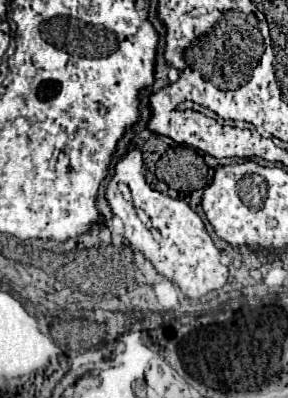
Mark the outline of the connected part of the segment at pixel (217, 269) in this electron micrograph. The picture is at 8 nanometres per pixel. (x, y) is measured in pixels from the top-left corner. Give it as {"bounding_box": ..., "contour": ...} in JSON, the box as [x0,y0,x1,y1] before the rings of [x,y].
{"bounding_box":[105,143,227,299],"contour":[[[133,143],[115,163],[115,175],[105,185],[105,199],[113,215],[123,221],[131,247],[141,251],[157,273],[175,281],[187,297],[199,299],[227,283],[227,267],[221,265],[221,253],[205,231],[201,217],[183,199],[171,199],[147,185],[143,153]]]}

